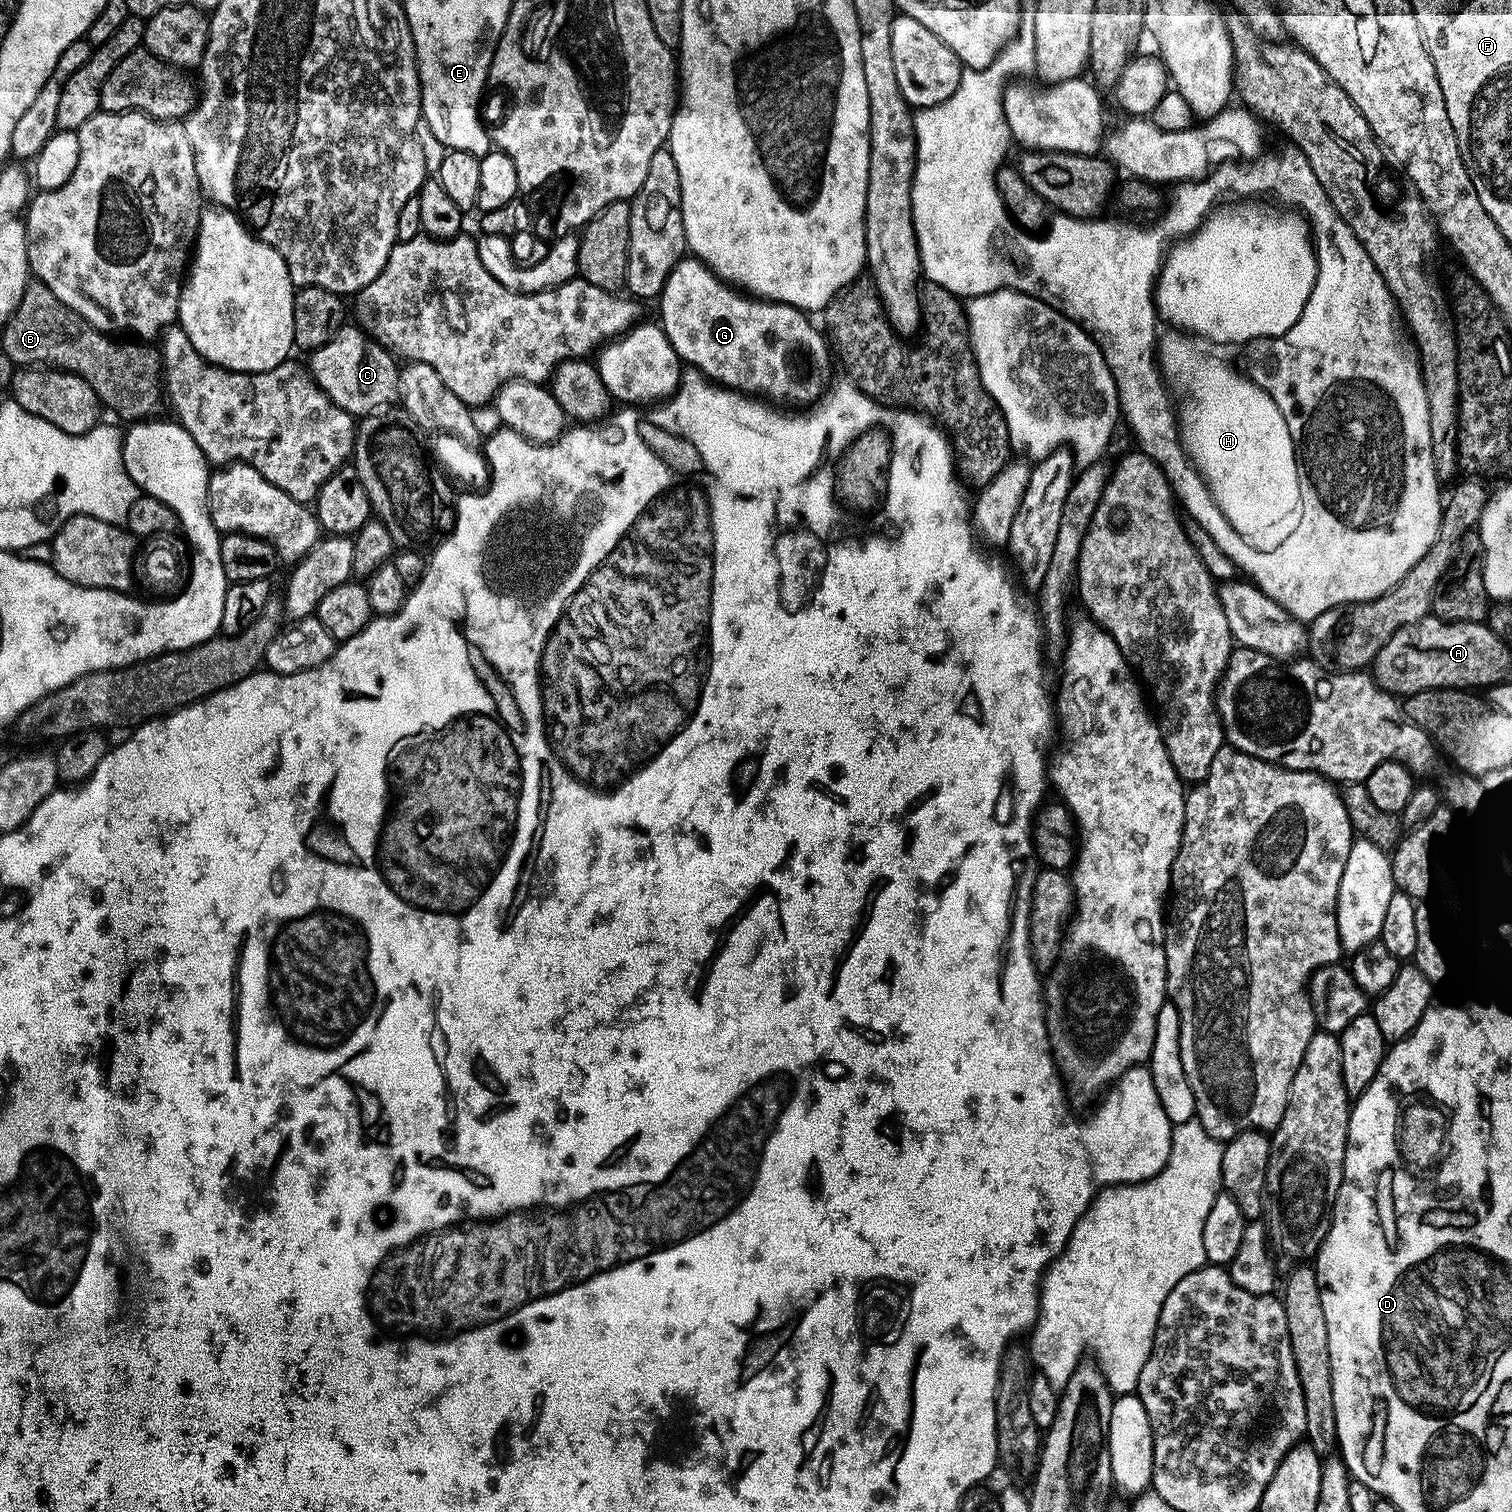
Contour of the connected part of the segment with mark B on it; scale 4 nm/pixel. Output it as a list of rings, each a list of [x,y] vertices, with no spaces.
[[[39,282],[29,283],[28,287],[25,288],[22,298],[20,299],[20,304],[17,306],[16,311],[13,312],[12,317],[8,320],[7,324],[3,325],[2,332],[4,332],[4,340],[2,340],[2,347],[6,350],[6,354],[10,359],[12,359],[13,365],[16,366],[43,366],[45,368],[58,368],[61,372],[72,372],[75,376],[81,376],[81,378],[91,386],[94,390],[94,394],[100,400],[101,405],[105,409],[108,408],[112,412],[117,412],[122,419],[128,420],[127,422],[144,422],[149,418],[155,417],[157,415],[156,407],[160,404],[160,396],[162,400],[162,376],[158,371],[158,356],[148,349],[140,342],[132,342],[136,344],[115,344],[113,337],[111,335],[105,334],[97,330],[97,328],[90,328],[84,323],[82,317],[78,314],[71,312],[68,307],[62,302],[58,302],[54,298],[54,294],[50,294],[50,290],[45,284]]]

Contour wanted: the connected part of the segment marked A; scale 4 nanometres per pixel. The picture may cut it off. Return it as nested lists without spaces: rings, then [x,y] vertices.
[[[1424,614],[1419,618],[1412,621],[1411,624],[1403,624],[1400,628],[1396,629],[1391,637],[1380,649],[1376,651],[1376,659],[1372,661],[1370,665],[1370,675],[1373,680],[1376,681],[1376,685],[1379,686],[1383,692],[1390,692],[1393,696],[1397,698],[1407,698],[1413,696],[1416,692],[1425,692],[1431,688],[1459,688],[1461,690],[1476,690],[1479,684],[1484,684],[1483,686],[1488,686],[1497,679],[1496,676],[1500,672],[1500,644],[1502,645],[1502,640],[1499,635],[1491,627],[1487,628],[1487,623],[1477,622],[1474,620],[1442,620],[1439,616],[1435,614]]]

